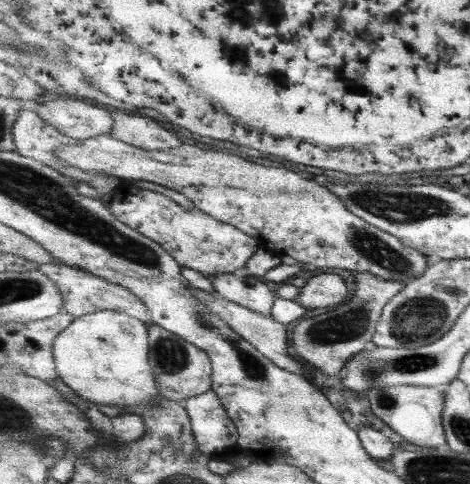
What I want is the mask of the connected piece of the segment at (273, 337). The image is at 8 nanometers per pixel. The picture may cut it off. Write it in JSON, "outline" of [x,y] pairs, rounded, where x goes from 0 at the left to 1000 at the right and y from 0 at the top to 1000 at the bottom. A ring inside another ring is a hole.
{"outline":[[[406,593],[415,607],[426,620],[438,624],[438,630],[462,647],[481,667],[489,669],[489,676],[498,678],[523,705],[538,709],[540,717],[547,717],[574,746],[591,752],[591,758],[606,760],[609,767],[621,767],[630,775],[640,775],[647,781],[657,781],[651,773],[651,760],[636,750],[613,729],[613,684],[609,682],[609,669],[591,667],[574,651],[557,651],[547,643],[536,643],[528,634],[515,634],[511,626],[498,626],[496,620],[481,618],[455,603],[453,607],[443,607],[426,597]]]}

